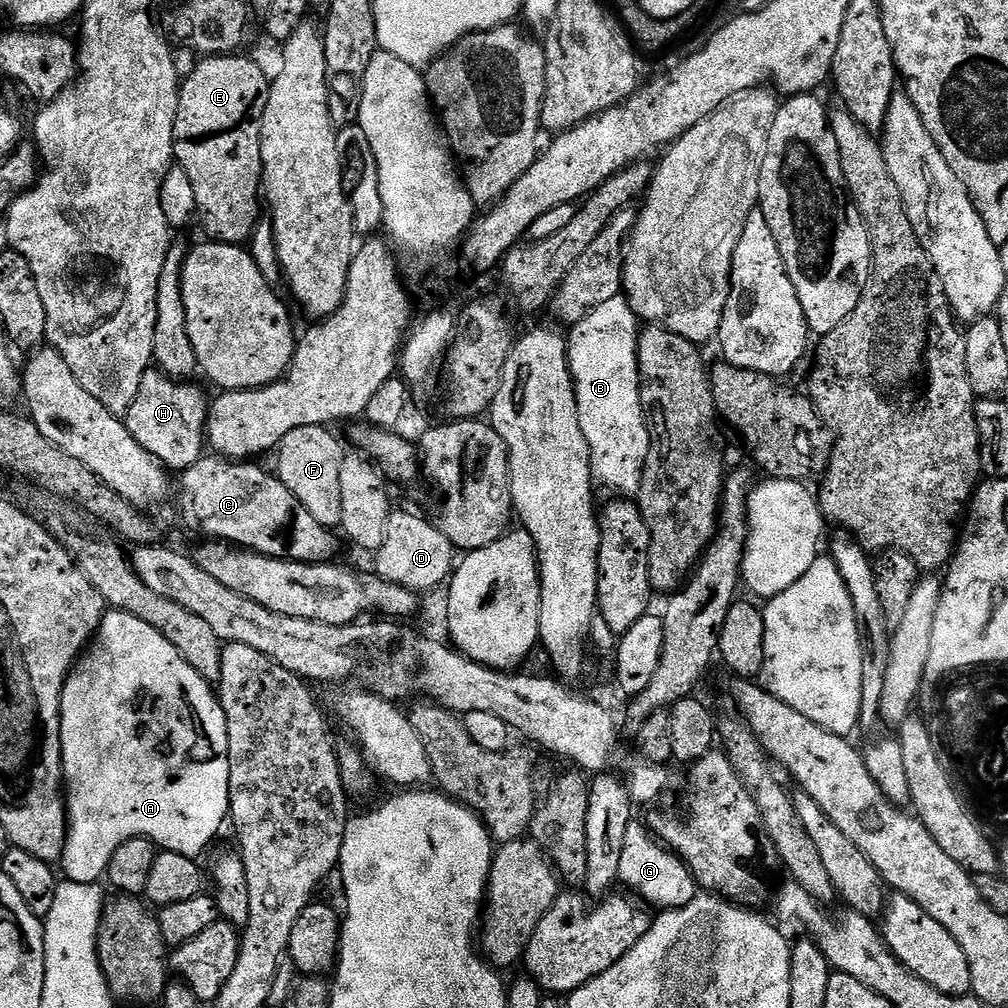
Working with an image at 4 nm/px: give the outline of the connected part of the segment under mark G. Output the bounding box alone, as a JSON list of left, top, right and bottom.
[618,822,698,910]

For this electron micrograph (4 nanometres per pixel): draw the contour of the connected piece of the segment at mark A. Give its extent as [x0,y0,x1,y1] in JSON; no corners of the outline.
[60,610,230,884]

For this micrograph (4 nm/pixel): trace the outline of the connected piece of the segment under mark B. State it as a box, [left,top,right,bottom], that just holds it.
[566,294,652,496]

